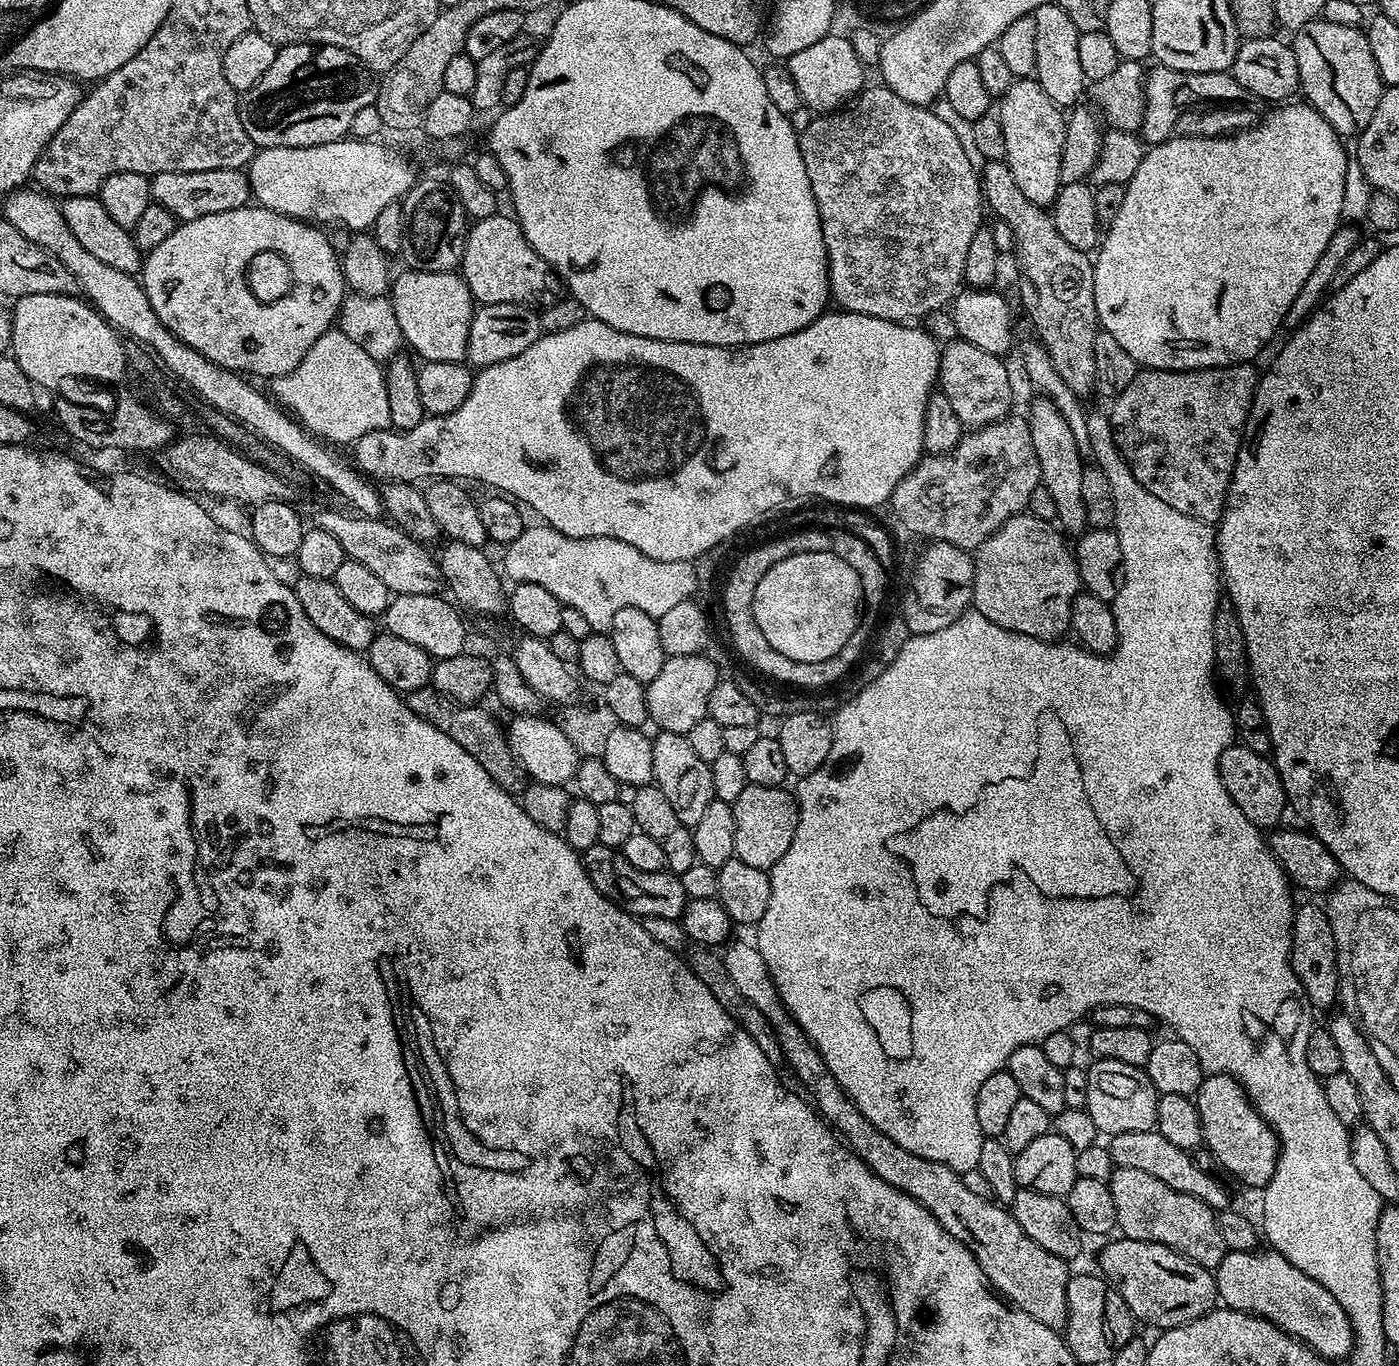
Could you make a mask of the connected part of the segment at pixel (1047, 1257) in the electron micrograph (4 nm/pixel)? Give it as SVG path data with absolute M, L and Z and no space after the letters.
M735 940L722 952L731 981L743 998L765 1015L765 1025L776 1031L776 1040L780 1043L785 1062L796 1071L797 1078L804 1083L803 1091L840 1139L859 1160L866 1162L870 1171L882 1178L882 1182L890 1182L890 1186L914 1197L918 1203L926 1206L926 1210L930 1210L930 1214L934 1214L945 1232L972 1249L978 1266L982 1266L984 1277L1005 1300L1038 1322L1057 1330L1063 1329L1068 1320L1066 1286L1070 1275L1069 1265L1031 1240L1007 1207L1001 1206L995 1199L978 1198L971 1190L966 1190L961 1173L955 1172L950 1166L942 1166L942 1162L930 1162L910 1154L910 1150L902 1150L894 1138L886 1138L886 1134L882 1134L874 1122L867 1120L830 1074L822 1054L796 1025L796 1019L788 1013L788 1007L780 1001L774 978L755 943Z

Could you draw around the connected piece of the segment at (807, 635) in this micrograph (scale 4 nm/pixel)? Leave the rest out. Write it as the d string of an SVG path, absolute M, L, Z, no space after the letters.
M832 551L794 554L790 558L782 558L782 562L770 566L770 570L766 570L766 574L762 574L762 582L758 582L758 586L754 590L754 622L758 622L758 630L762 630L766 642L770 642L770 646L774 646L774 650L778 650L778 654L786 654L786 658L803 664L824 664L830 658L834 658L834 654L838 654L838 650L842 650L842 646L846 646L846 642L850 642L850 634L854 634L854 630L860 622L862 598L862 582L858 578L857 571L842 558L836 557Z

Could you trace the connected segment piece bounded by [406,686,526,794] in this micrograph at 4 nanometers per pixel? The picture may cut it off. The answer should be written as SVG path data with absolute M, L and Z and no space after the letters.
M431 686L407 693L406 699L410 710L418 714L418 718L442 730L446 738L453 738L462 750L466 750L466 754L470 754L470 758L474 758L474 762L478 762L478 766L482 766L482 770L486 770L486 774L490 774L490 778L494 778L494 782L498 782L498 786L513 794L523 793L526 773L512 752L507 733L502 724L500 726L490 713L480 708L481 705L458 704Z

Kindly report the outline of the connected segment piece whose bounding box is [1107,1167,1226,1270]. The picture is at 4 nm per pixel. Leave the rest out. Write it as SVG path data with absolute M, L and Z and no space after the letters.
M1113 1167L1112 1176L1107 1182L1110 1186L1110 1194L1114 1194L1117 1229L1127 1239L1145 1240L1172 1248L1174 1251L1182 1253L1186 1259L1209 1270L1215 1270L1218 1262L1222 1262L1226 1249L1222 1242L1222 1234L1218 1230L1217 1213L1210 1206L1206 1206L1206 1202L1202 1202L1190 1194L1170 1190L1170 1186L1166 1186L1166 1182L1158 1182L1158 1178L1146 1174L1146 1170L1126 1170Z

